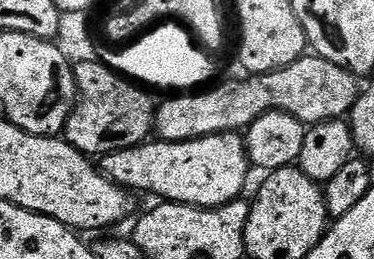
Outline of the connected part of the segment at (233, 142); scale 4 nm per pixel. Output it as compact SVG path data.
M241 132L213 133L191 141L163 141L150 139L131 149L121 149L105 154L100 161L101 172L109 181L114 181L127 191L139 189L142 193L155 193L163 202L175 201L178 205L195 205L197 209L219 209L230 201L243 196L246 176L252 173L250 156L246 154L246 143Z

